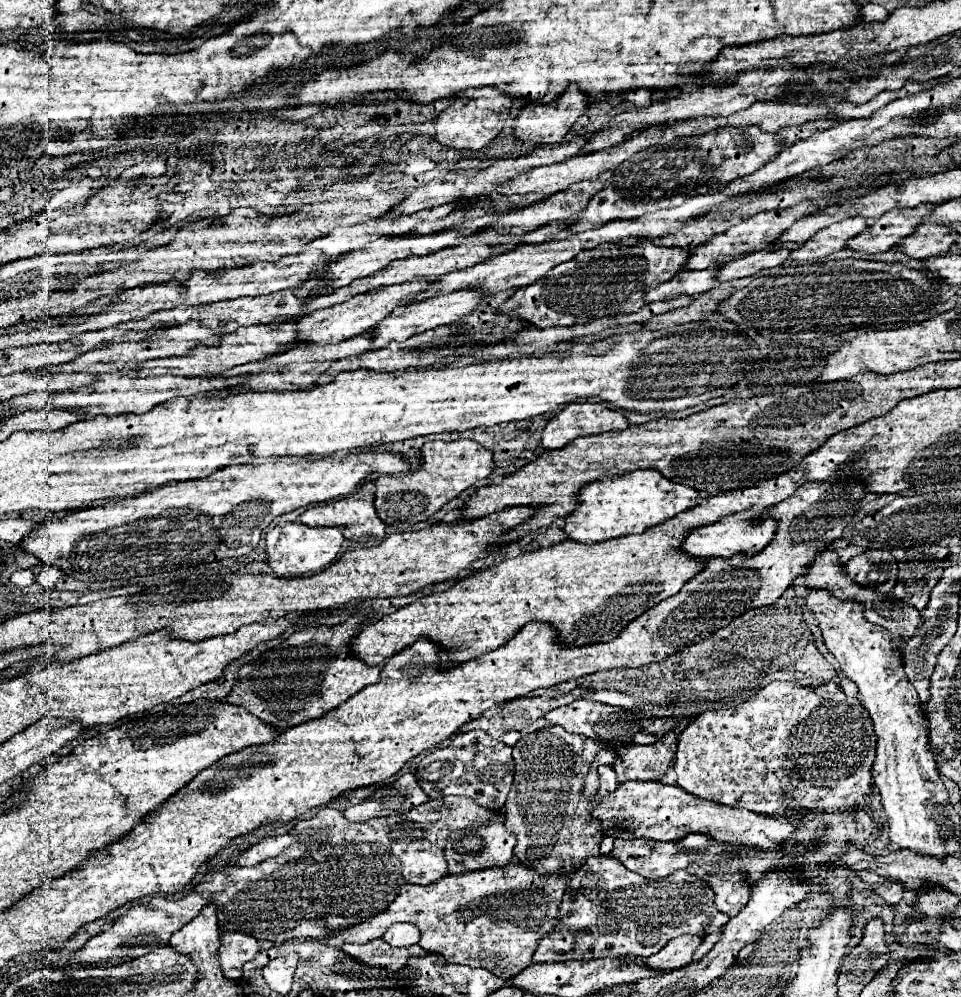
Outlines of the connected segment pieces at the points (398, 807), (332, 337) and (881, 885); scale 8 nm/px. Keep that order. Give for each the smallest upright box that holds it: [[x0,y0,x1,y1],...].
[[344,773,430,821],[296,279,428,343],[856,871,904,905]]

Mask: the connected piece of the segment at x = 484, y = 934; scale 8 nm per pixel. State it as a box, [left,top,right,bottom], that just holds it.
[318,863,568,981]

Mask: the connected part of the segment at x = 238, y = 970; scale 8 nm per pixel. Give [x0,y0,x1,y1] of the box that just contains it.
[220,931,258,979]

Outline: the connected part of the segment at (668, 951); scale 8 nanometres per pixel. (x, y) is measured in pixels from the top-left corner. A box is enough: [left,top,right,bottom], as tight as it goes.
[630,935,702,971]

